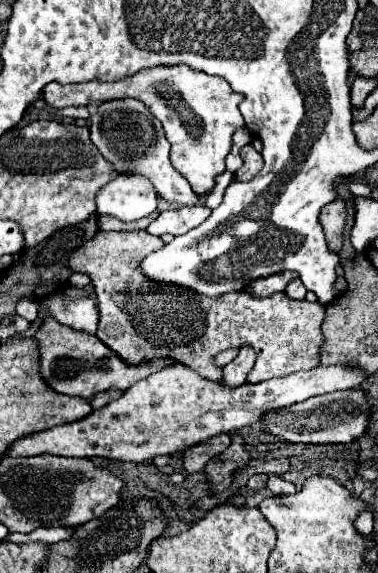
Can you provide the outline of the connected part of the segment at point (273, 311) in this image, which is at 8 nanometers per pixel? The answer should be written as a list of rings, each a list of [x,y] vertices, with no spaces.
[[[97,231],[97,235],[83,243],[79,249],[73,251],[67,267],[77,273],[85,273],[91,277],[91,285],[99,305],[99,329],[97,337],[107,341],[127,365],[141,365],[155,359],[173,359],[193,371],[197,371],[203,379],[213,383],[222,383],[222,368],[215,363],[215,355],[229,349],[229,347],[243,347],[251,345],[257,351],[257,363],[247,377],[249,383],[261,383],[273,377],[285,377],[295,371],[307,371],[319,365],[319,351],[325,343],[321,333],[321,323],[325,319],[325,307],[309,301],[295,301],[289,299],[285,293],[275,293],[269,297],[253,297],[247,291],[233,291],[221,297],[205,297],[195,293],[193,289],[179,287],[179,285],[165,285],[151,281],[141,273],[141,261],[163,247],[161,237],[153,237],[147,231]]]

